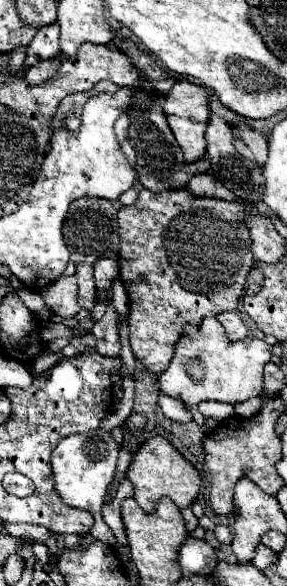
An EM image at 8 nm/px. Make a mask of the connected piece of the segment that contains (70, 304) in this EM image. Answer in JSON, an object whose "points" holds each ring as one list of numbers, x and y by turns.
{"points":[[59,277,53,281,53,285,43,287,39,295,45,299,47,307,65,319,71,319,79,313,79,303,77,303,77,281,75,277]]}

